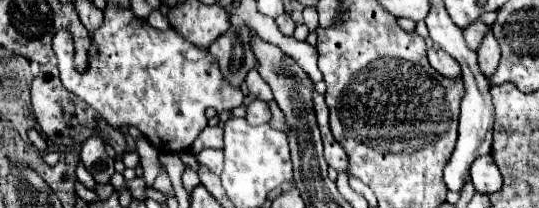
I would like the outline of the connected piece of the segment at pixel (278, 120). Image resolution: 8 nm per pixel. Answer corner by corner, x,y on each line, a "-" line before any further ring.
271,101
271,103
269,103
269,109
271,109
271,113
273,113
269,125
275,127
275,129
283,129
283,131
287,131
287,123
285,123
285,117
283,117
283,111
279,109
279,105
277,105
275,101

